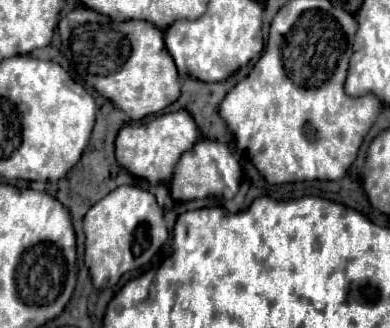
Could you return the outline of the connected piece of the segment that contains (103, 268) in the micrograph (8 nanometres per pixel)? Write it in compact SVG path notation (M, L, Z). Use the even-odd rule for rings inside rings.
M120 186L106 198L96 202L84 216L84 234L84 264L90 270L94 288L98 290L116 286L122 274L148 264L168 238L164 214L156 204L154 194L138 186Z

